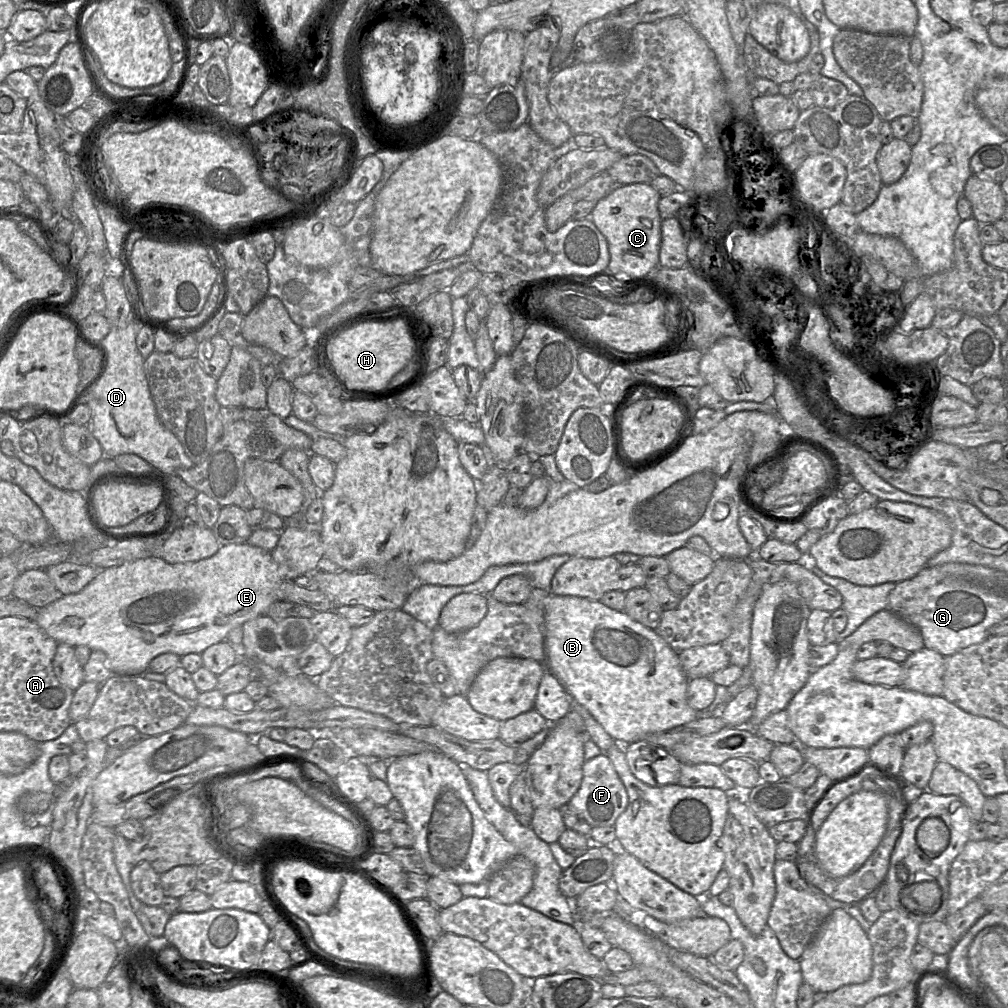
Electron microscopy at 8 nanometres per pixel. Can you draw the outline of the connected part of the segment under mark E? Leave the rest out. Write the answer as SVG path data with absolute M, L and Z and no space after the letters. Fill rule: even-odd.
M248 543L220 546L216 554L196 562L171 564L161 557L150 556L148 558L126 562L120 566L99 569L96 577L80 592L63 595L56 601L38 609L34 621L57 643L66 643L73 647L84 645L89 647L92 651L103 651L106 654L105 666L111 670L112 675L139 675L141 673L144 674L148 670L150 661L160 654L174 653L180 657L191 653L201 654L211 645L226 640L228 633L232 629L242 626L249 620L266 615L271 604L278 601L278 589L283 581L279 574L278 565L273 560L271 552Z

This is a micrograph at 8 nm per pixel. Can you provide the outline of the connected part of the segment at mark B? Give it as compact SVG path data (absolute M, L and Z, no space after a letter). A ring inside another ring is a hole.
M549 593L544 600L543 614L546 671L553 673L559 679L572 700L585 707L616 742L621 745L628 745L640 741L649 734L668 731L699 718L698 711L691 708L687 702L689 678L683 670L679 652L675 651L656 630L647 628L633 620L625 611L616 611L605 606L601 601L593 601L576 596L559 596Z

